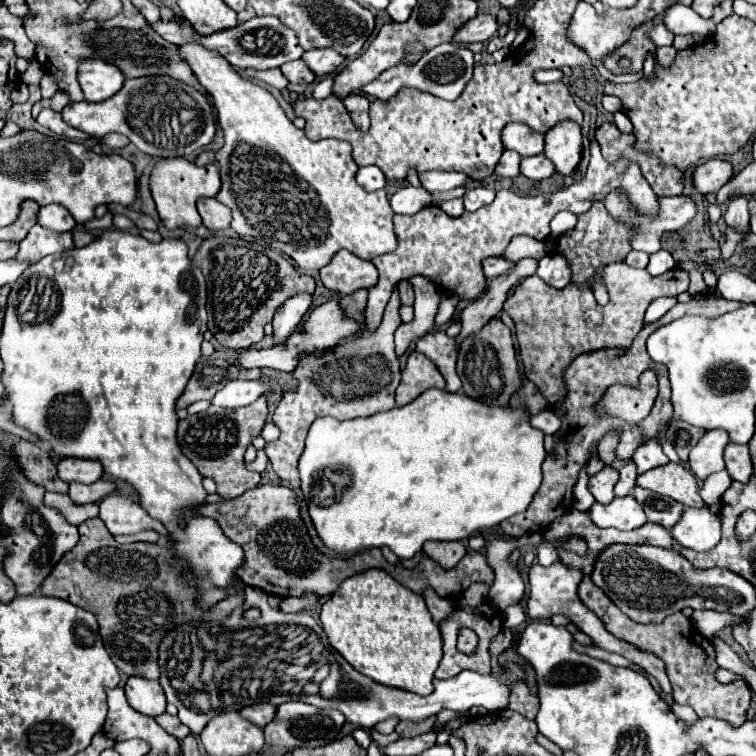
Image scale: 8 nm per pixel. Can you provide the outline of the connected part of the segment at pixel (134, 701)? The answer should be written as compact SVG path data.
M130 677L126 681L126 699L128 703L148 717L158 717L166 713L166 695L158 681L150 681L144 677Z

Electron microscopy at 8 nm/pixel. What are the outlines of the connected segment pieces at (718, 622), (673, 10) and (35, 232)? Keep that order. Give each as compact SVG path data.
M694 611L692 623L698 629L698 633L702 633L706 639L712 639L724 627L742 625L744 623L744 617L724 615L720 611Z
M672 5L664 15L664 25L676 35L700 33L702 37L708 37L712 31L716 31L716 25L712 21L702 19L696 15L696 11L692 11L692 7L686 5Z
M34 225L28 231L28 235L18 243L16 261L36 263L46 255L70 251L72 247L74 247L72 233L54 233L54 231L42 229L40 225Z

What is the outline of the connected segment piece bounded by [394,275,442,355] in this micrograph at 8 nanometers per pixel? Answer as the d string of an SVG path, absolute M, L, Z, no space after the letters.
M410 277L416 293L414 301L414 321L408 325L400 325L394 331L394 341L396 341L396 355L402 355L410 341L426 335L428 331L434 329L434 317L438 313L438 305L442 299L440 289L428 281L426 277Z

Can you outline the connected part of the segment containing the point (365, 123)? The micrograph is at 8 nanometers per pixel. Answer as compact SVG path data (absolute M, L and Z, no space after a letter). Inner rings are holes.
M350 93L350 95L344 97L344 105L346 105L356 129L368 131L368 127L370 127L368 105L370 105L370 101L364 95L360 95L360 93Z

